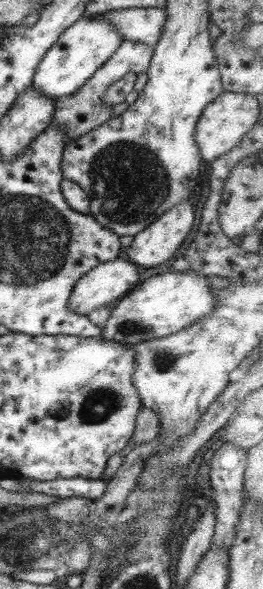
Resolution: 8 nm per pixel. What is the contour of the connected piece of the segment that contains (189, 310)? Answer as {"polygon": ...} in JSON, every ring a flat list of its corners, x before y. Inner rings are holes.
{"polygon":[[172,270,157,274,148,280,144,279,118,300,118,304,110,311,100,336,106,341,118,344,138,344,168,336,208,315,216,307,214,295,214,290,200,274]]}

